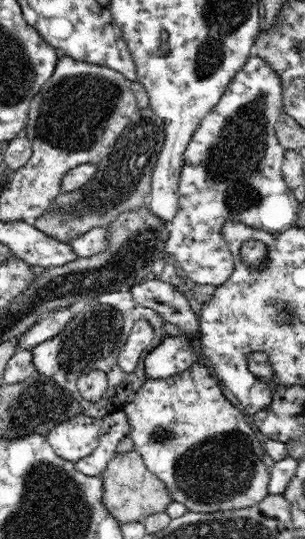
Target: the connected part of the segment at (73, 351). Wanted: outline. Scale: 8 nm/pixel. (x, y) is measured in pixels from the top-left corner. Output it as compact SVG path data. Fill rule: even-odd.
M94 300L87 302L84 309L73 317L73 320L66 325L62 332L40 342L40 345L36 345L31 349L35 371L39 375L51 377L59 387L70 393L73 400L80 404L82 413L88 417L103 419L108 413L122 409L132 401L133 395L140 391L140 387L148 381L144 373L145 357L167 336L163 327L165 320L158 315L158 312L148 309L148 307L142 307L142 309L146 311L146 315L142 317L142 320L148 321L152 325L154 335L150 347L142 353L142 359L138 361L134 371L126 373L119 366L117 360L120 348L126 343L135 325L130 319L130 313L124 315L118 309L114 309L110 305L96 303ZM94 369L104 370L107 373L109 385L100 400L88 403L77 389L77 379L85 371Z

